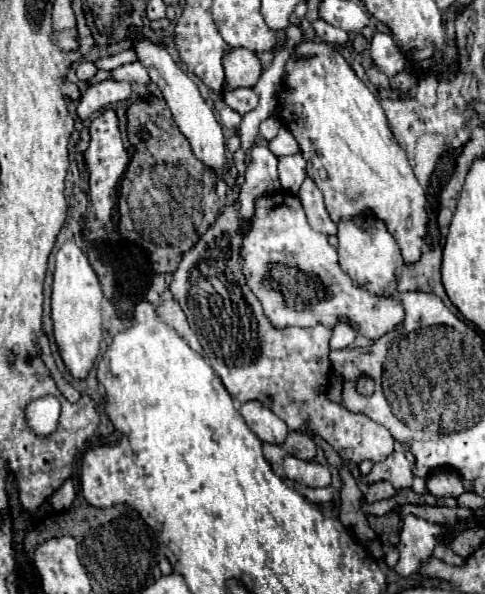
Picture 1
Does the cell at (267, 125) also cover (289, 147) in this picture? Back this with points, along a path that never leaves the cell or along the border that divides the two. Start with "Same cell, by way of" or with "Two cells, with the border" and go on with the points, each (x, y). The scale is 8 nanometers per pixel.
Two cells, with the border (267, 143), (274, 139), (274, 137), (276, 137), (282, 125)

